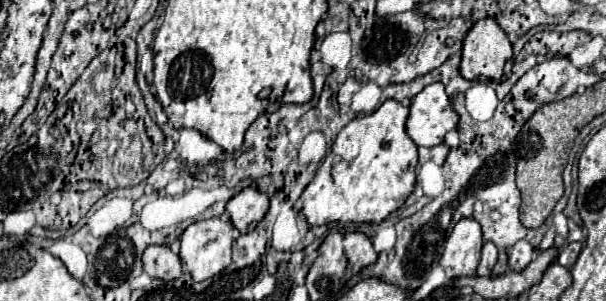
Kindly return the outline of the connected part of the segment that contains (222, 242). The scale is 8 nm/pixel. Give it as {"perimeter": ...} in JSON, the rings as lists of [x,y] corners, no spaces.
{"perimeter":[[[209,218],[209,220],[199,220],[193,222],[183,234],[181,234],[181,250],[179,250],[179,258],[183,262],[183,266],[187,268],[187,272],[191,274],[191,278],[195,282],[207,280],[215,274],[219,274],[221,270],[225,270],[231,264],[231,244],[233,244],[233,224],[221,218]]]}

